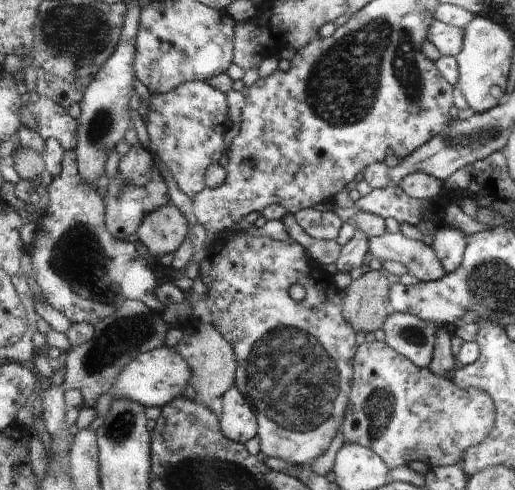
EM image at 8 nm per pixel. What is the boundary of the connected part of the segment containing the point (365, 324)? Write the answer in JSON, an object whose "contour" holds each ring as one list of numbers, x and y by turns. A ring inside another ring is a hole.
{"contour":[[383,269,367,271,351,281,343,297,343,317,351,321,355,331,363,331,365,335,375,333,375,329,381,327,387,317,387,303,391,303,387,301,387,291,389,281]]}

